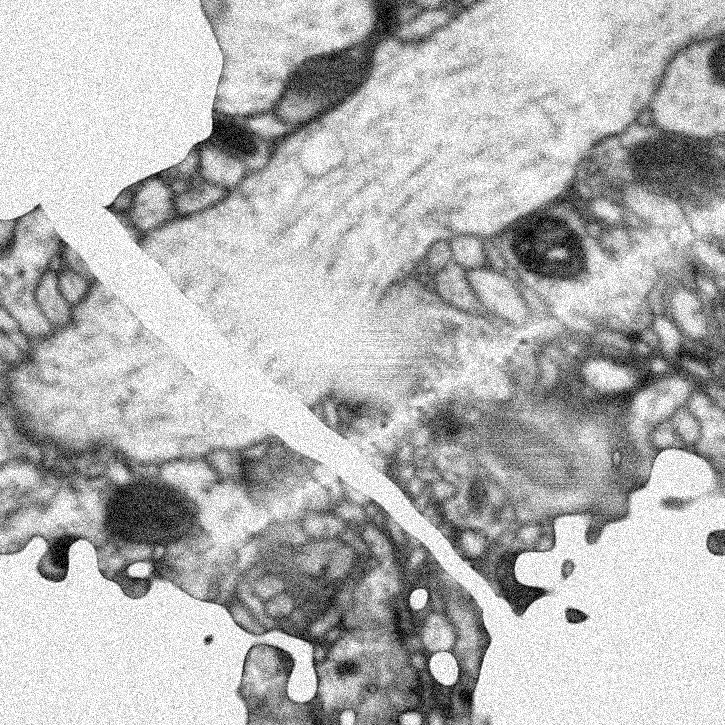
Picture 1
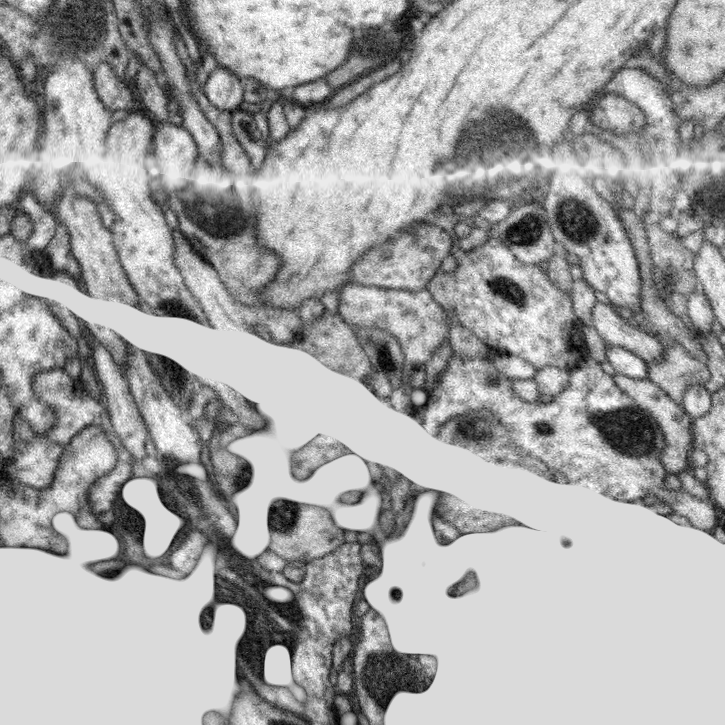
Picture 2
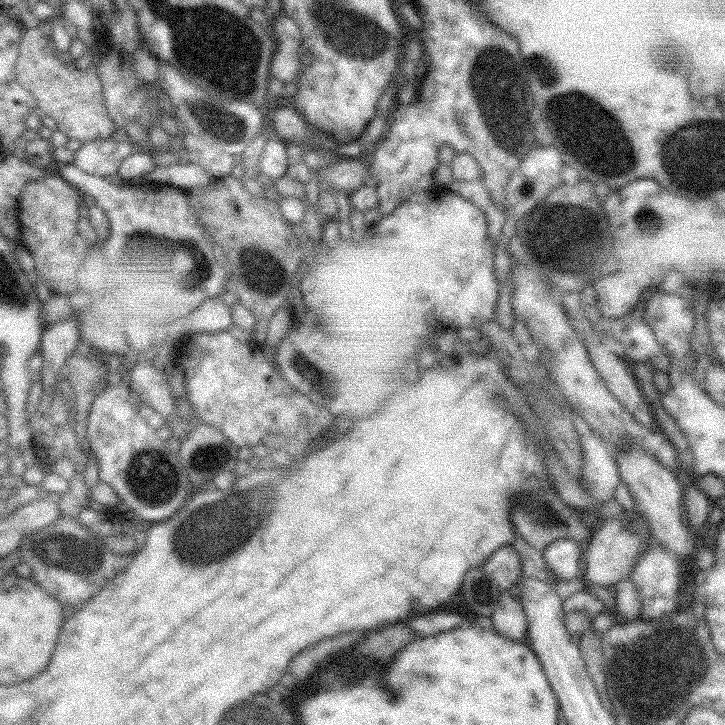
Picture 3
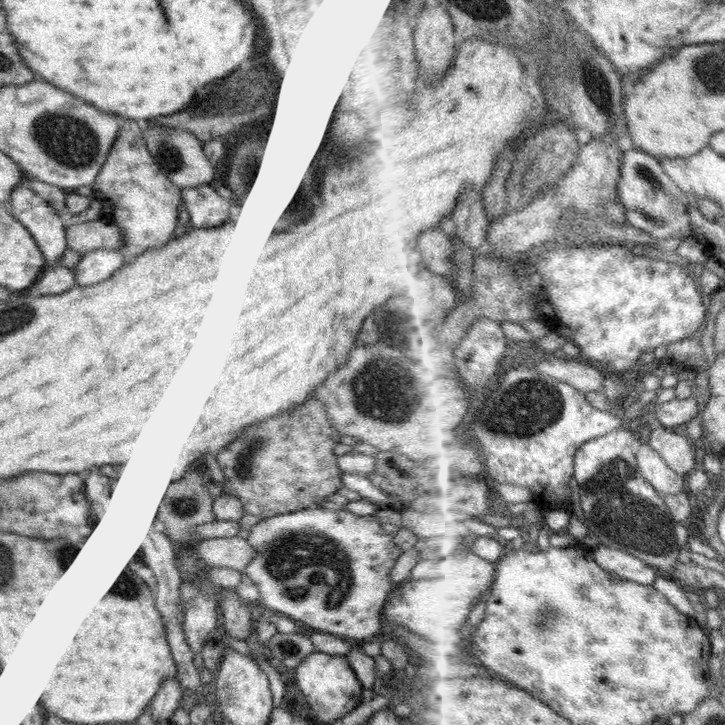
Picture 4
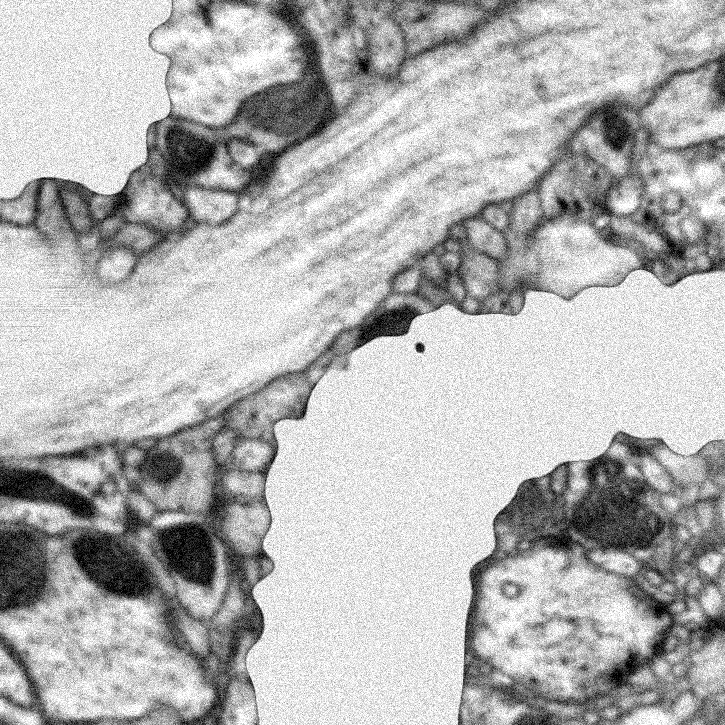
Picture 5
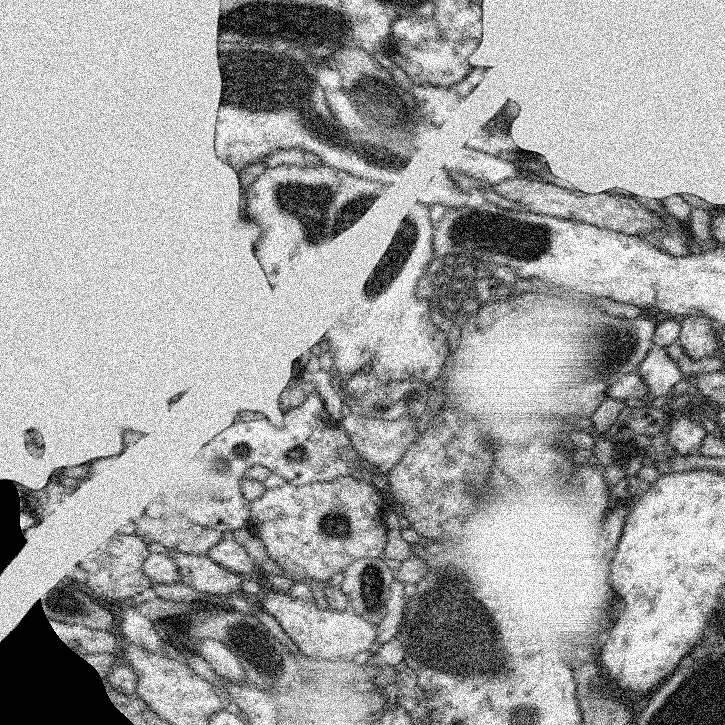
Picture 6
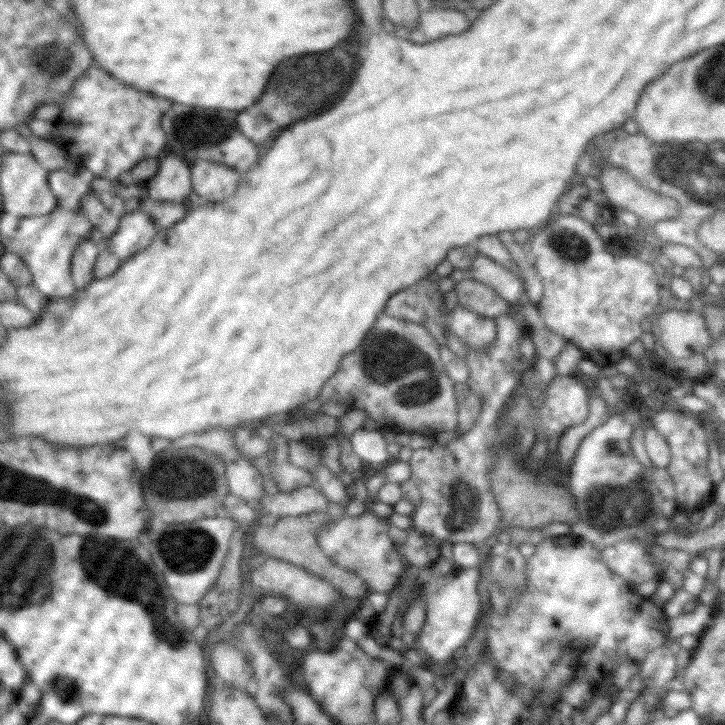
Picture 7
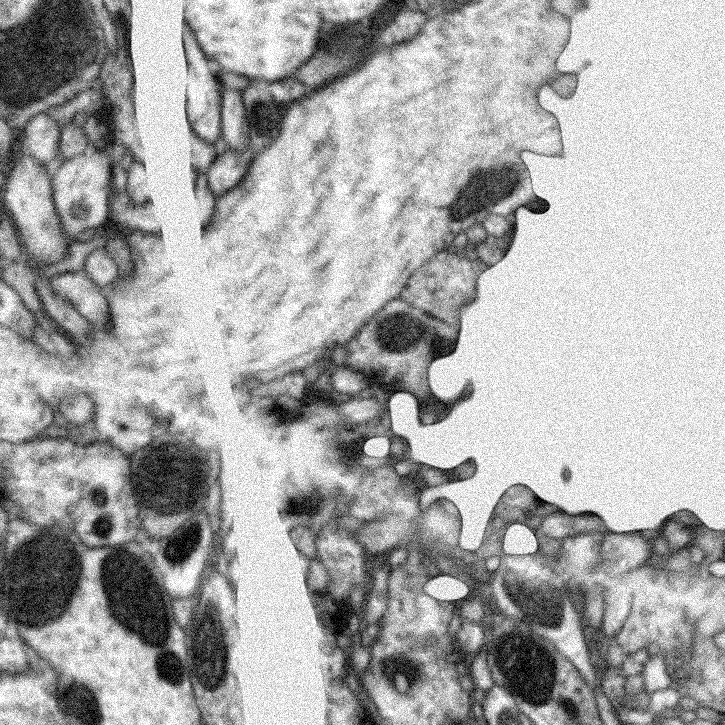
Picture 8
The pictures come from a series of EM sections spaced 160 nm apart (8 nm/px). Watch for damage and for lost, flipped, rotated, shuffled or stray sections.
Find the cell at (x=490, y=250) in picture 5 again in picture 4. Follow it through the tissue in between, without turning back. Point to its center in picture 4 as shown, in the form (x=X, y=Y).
(x=436, y=248)

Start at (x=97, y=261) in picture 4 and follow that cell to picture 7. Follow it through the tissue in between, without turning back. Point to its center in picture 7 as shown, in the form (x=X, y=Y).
(x=135, y=230)

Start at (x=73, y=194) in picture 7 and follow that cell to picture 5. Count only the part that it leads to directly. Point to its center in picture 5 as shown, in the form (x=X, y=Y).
(x=53, y=218)

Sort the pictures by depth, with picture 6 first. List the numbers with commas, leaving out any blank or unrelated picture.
6, 2, 3, 8, 1, 7, 5, 4

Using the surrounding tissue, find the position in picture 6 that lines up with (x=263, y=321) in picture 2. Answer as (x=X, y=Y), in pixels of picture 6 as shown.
(x=463, y=297)

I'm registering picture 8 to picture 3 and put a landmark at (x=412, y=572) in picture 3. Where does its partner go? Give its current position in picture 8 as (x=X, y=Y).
(x=323, y=142)

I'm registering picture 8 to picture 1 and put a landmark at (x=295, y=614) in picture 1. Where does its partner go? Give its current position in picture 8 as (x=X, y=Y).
(x=334, y=606)

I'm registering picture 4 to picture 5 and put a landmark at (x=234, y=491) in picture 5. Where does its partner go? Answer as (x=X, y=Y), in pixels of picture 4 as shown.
(x=241, y=531)

